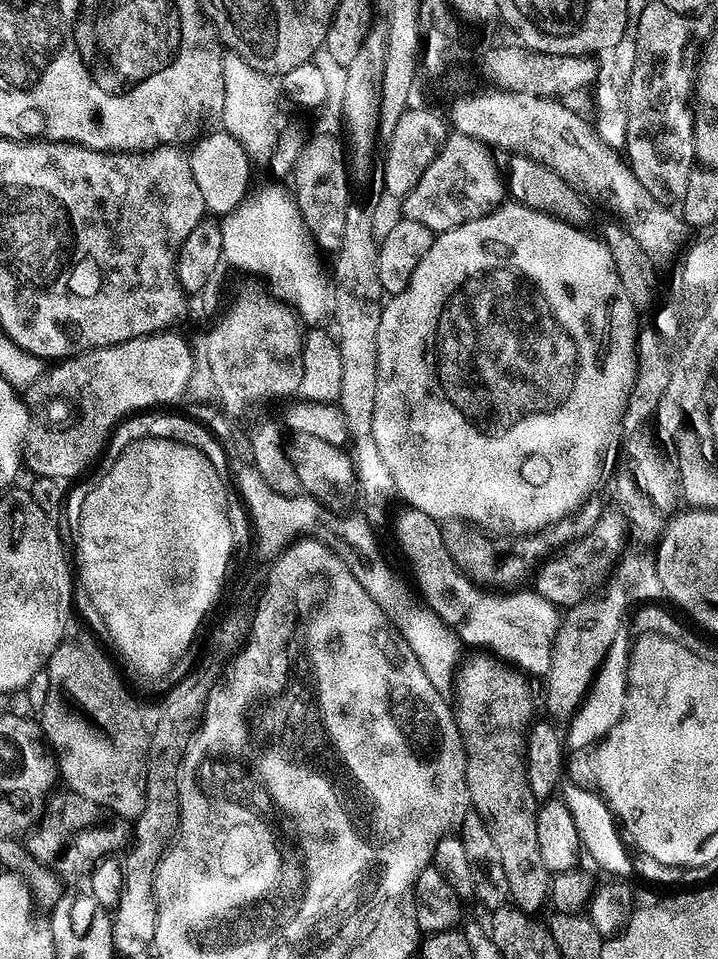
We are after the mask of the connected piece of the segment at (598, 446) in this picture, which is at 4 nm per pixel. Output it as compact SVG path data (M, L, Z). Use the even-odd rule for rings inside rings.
M506 202L489 216L471 220L449 232L439 233L433 239L430 250L426 250L426 258L422 258L422 262L418 262L418 270L414 270L414 274L410 278L410 286L406 286L406 290L402 290L402 294L391 297L385 303L382 310L382 322L378 322L378 390L374 390L374 426L372 427L374 442L382 454L382 462L386 462L386 466L390 470L390 478L394 478L397 493L424 492L422 507L426 514L437 518L459 520L488 534L497 532L500 536L528 538L548 529L560 520L568 518L573 513L577 513L584 504L596 496L594 495L596 487L599 486L600 479L604 476L604 464L611 465L617 459L617 451L622 441L624 411L628 405L636 377L636 361L638 359L636 319L638 319L638 313L630 302L626 290L622 290L622 282L618 279L618 270L614 270L614 258L610 258L610 250L604 245L603 239L596 237L595 240L590 235L592 234L589 231L570 226L566 222L556 220L553 216L530 210L525 204Z

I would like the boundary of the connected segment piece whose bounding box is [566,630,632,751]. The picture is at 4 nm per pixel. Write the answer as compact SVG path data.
M621 630L614 636L610 648L608 648L599 669L596 671L587 695L580 707L576 709L575 715L568 722L566 744L571 751L572 749L582 750L588 746L589 748L593 747L620 720L624 712L625 698L628 692L628 666L631 645L632 638L631 635L627 635L627 631Z

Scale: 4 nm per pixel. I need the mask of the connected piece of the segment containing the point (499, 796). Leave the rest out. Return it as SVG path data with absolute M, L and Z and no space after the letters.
M472 654L455 669L454 675L454 715L466 754L466 786L471 811L478 813L482 822L494 838L498 854L502 854L502 866L506 870L508 895L511 903L529 914L539 913L543 904L549 903L548 890L550 874L538 854L538 826L536 810L538 801L530 794L526 782L526 746L528 729L533 723L532 688L528 685L529 677L519 668L491 655Z

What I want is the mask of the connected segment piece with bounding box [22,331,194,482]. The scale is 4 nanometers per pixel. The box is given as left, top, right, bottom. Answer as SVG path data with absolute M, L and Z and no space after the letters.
M171 331L161 332L154 336L143 336L142 338L130 338L130 342L122 342L114 346L106 346L105 348L95 348L89 352L81 352L79 356L65 358L59 362L53 363L52 368L45 371L36 381L29 384L23 393L22 399L28 405L28 433L26 434L26 442L24 443L23 463L32 471L33 477L45 476L46 478L58 478L65 482L75 481L77 478L83 477L89 471L88 468L95 460L101 459L104 447L108 444L108 437L112 435L116 425L126 416L139 414L145 410L155 409L157 406L172 406L176 399L183 394L184 390L188 390L194 375L194 355L186 341L180 336L172 336Z

